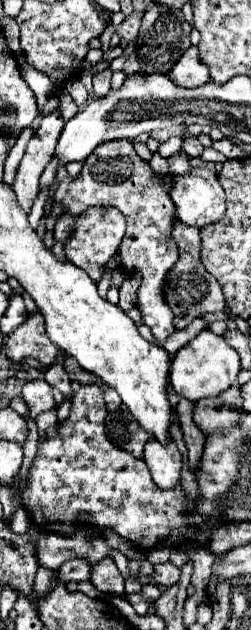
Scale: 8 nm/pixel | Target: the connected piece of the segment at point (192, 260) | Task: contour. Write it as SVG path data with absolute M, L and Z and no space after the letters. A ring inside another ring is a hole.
M184 223L174 225L174 239L180 249L180 261L176 267L170 269L168 281L166 281L166 301L172 307L174 313L174 325L178 329L184 329L192 319L202 317L206 313L218 313L226 309L226 299L222 293L222 287L218 281L204 269L202 259L200 259L200 249L202 249L202 239L200 239L200 229L198 227L186 227Z

